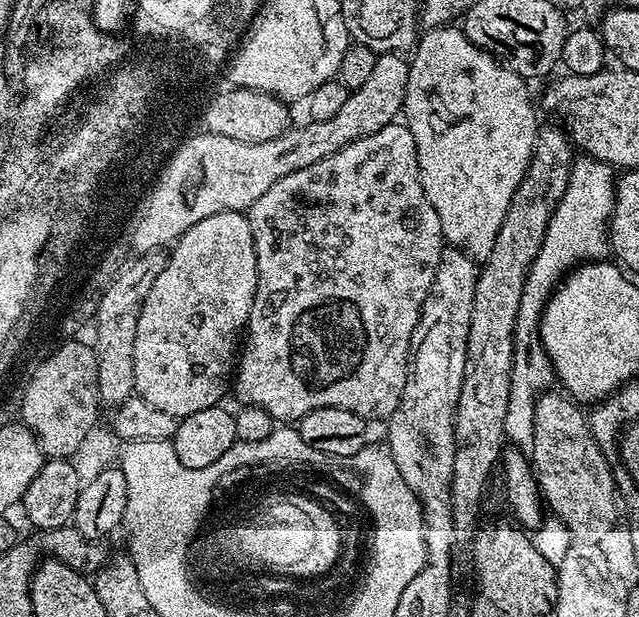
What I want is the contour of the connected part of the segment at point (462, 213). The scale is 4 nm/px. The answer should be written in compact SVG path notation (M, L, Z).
M444 26L442 28L432 28L424 31L418 42L416 43L413 54L416 54L414 58L410 59L408 65L407 72L407 82L406 82L406 94L405 94L405 102L403 103L402 115L407 127L410 130L410 133L413 134L414 144L417 148L417 158L418 158L418 172L419 177L421 178L422 189L425 190L427 201L430 202L430 205L437 211L437 216L440 219L441 230L443 234L444 241L451 245L452 247L460 248L474 261L476 262L484 262L486 258L491 254L491 249L493 249L493 244L495 244L495 238L497 238L497 232L505 218L505 214L510 206L510 202L513 198L513 194L515 194L519 184L521 184L521 180L523 180L526 170L530 164L530 160L532 158L532 152L534 152L534 146L537 140L537 130L539 127L539 120L537 120L537 116L535 114L535 110L533 108L533 104L531 102L531 96L529 94L529 90L526 86L528 84L524 77L519 76L516 72L512 71L511 68L507 67L505 64L498 61L491 53L485 51L483 48L479 48L475 43L471 42L467 35L462 32L462 29L457 26Z

